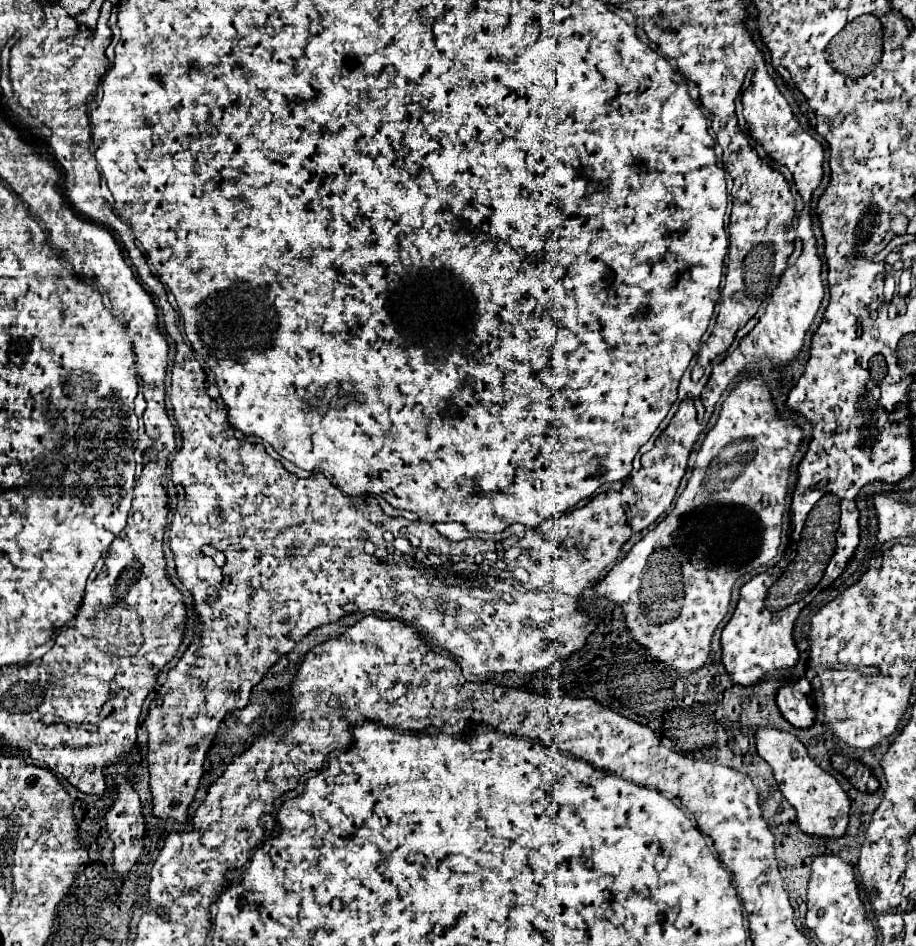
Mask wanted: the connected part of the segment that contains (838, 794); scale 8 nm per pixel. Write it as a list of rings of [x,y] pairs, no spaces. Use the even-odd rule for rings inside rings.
[[[760,727],[756,731],[756,749],[758,755],[772,767],[782,795],[796,809],[800,829],[808,835],[842,837],[848,825],[850,799],[840,783],[808,757],[806,747],[796,739],[796,735],[774,727]]]

